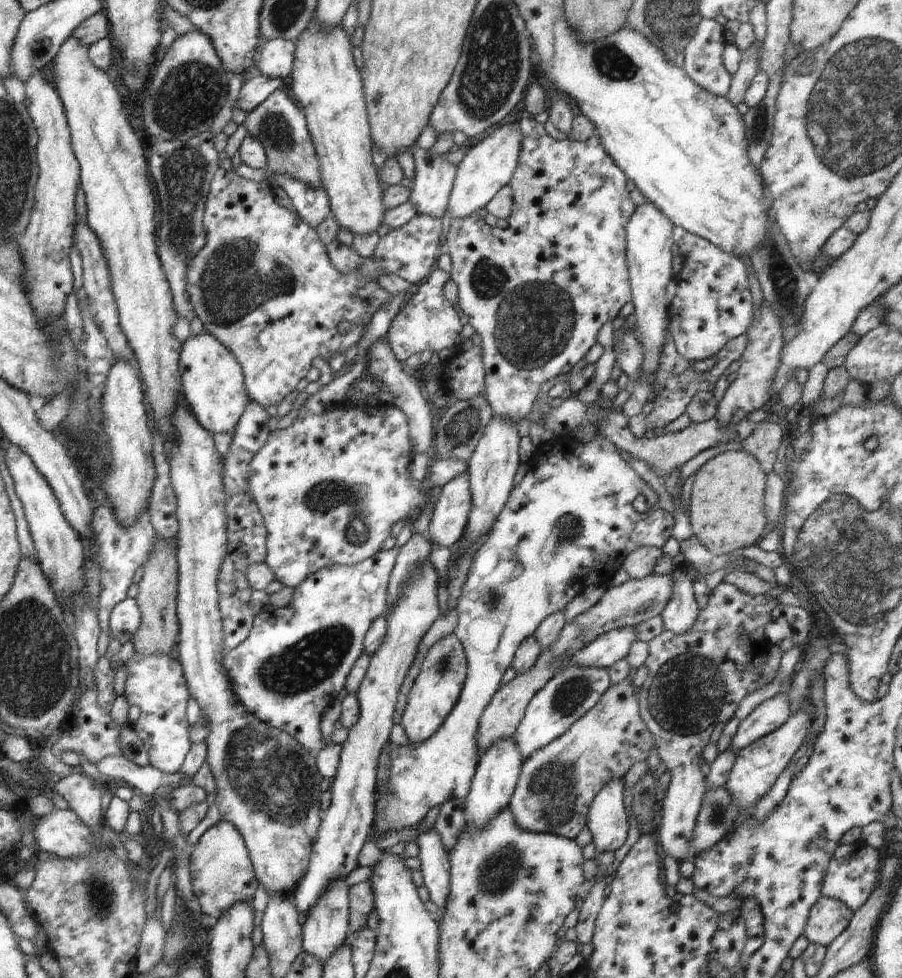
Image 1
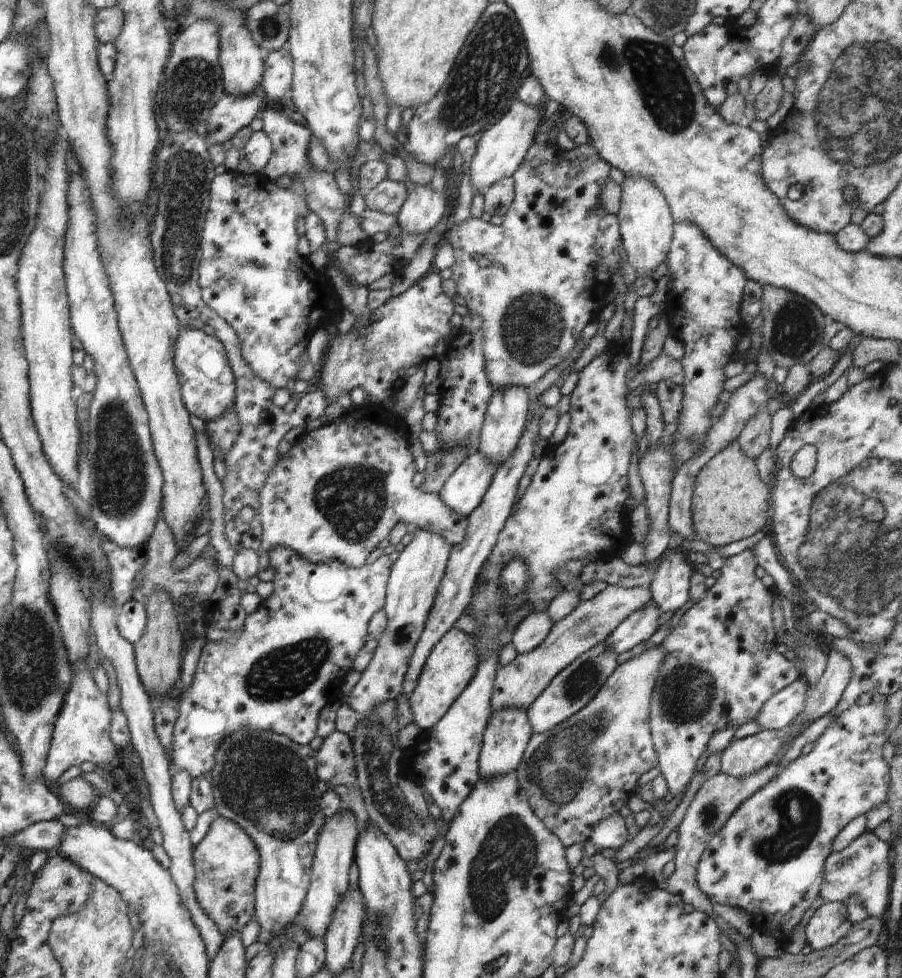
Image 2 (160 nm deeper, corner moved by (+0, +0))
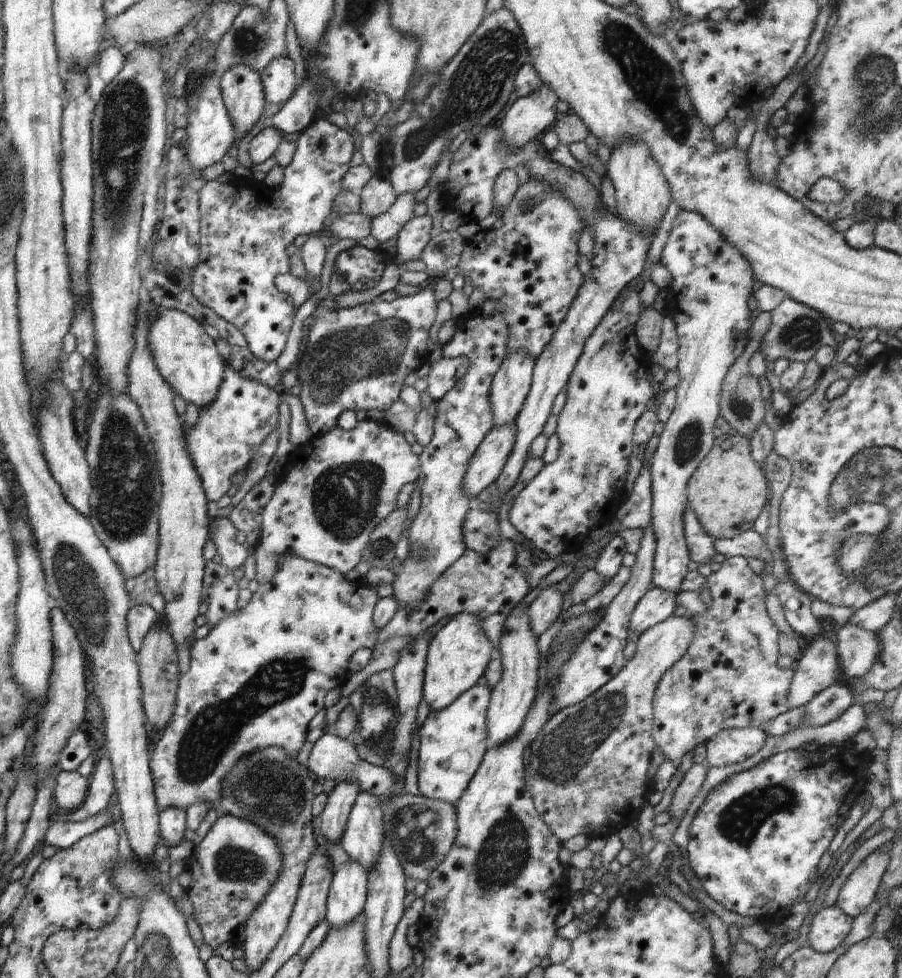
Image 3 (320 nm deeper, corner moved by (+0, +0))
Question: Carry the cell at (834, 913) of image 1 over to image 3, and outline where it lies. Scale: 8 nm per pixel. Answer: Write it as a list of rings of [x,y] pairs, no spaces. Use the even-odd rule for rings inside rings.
[[[836,905],[816,912],[809,927],[810,946],[819,953],[836,950],[848,936],[853,918]]]

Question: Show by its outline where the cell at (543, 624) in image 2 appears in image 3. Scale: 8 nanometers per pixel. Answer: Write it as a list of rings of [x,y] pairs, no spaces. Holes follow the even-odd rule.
[[[556,583],[550,584],[542,588],[538,597],[529,604],[527,613],[536,638],[546,632],[562,612],[563,595]]]

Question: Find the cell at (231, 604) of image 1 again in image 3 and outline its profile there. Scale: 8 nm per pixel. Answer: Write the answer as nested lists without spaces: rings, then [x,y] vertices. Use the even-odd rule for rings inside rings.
[[[212,560],[205,561],[205,573],[203,576],[204,590],[210,598],[209,609],[205,614],[208,618],[207,624],[212,630],[220,619],[234,615],[238,609],[238,587],[234,573],[222,564],[214,563]]]

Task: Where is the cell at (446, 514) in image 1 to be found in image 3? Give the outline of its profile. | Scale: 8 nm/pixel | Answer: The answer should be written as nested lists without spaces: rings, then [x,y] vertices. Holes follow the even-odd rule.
[[[514,421],[494,425],[478,445],[463,478],[465,491],[471,500],[500,476],[512,454],[516,428]]]

